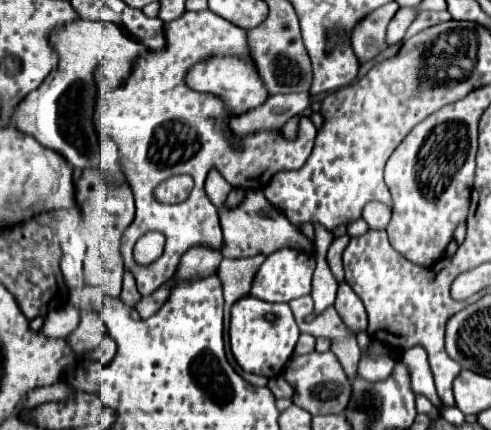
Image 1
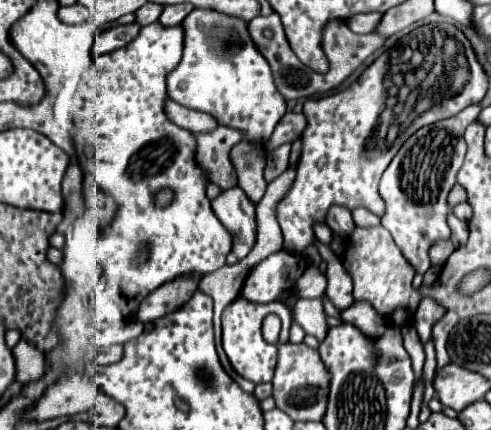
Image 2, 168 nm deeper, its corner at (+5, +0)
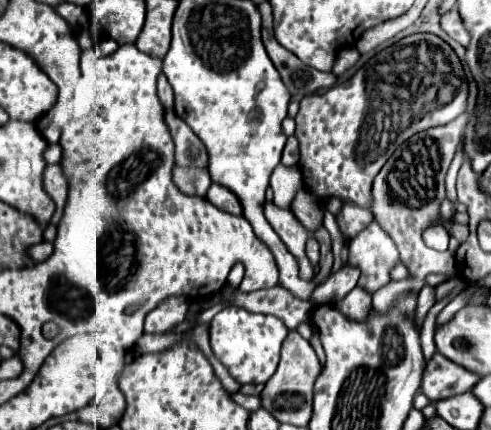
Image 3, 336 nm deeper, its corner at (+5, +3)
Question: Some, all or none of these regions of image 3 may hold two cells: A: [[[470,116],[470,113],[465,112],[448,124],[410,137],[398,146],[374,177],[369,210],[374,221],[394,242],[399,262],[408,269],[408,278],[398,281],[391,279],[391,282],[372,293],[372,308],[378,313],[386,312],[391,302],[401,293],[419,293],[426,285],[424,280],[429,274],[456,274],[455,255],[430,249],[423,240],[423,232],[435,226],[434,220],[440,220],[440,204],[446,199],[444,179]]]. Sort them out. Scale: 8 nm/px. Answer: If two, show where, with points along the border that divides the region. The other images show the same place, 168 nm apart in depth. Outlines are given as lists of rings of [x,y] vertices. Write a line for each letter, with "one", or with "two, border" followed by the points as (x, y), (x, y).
A: one

